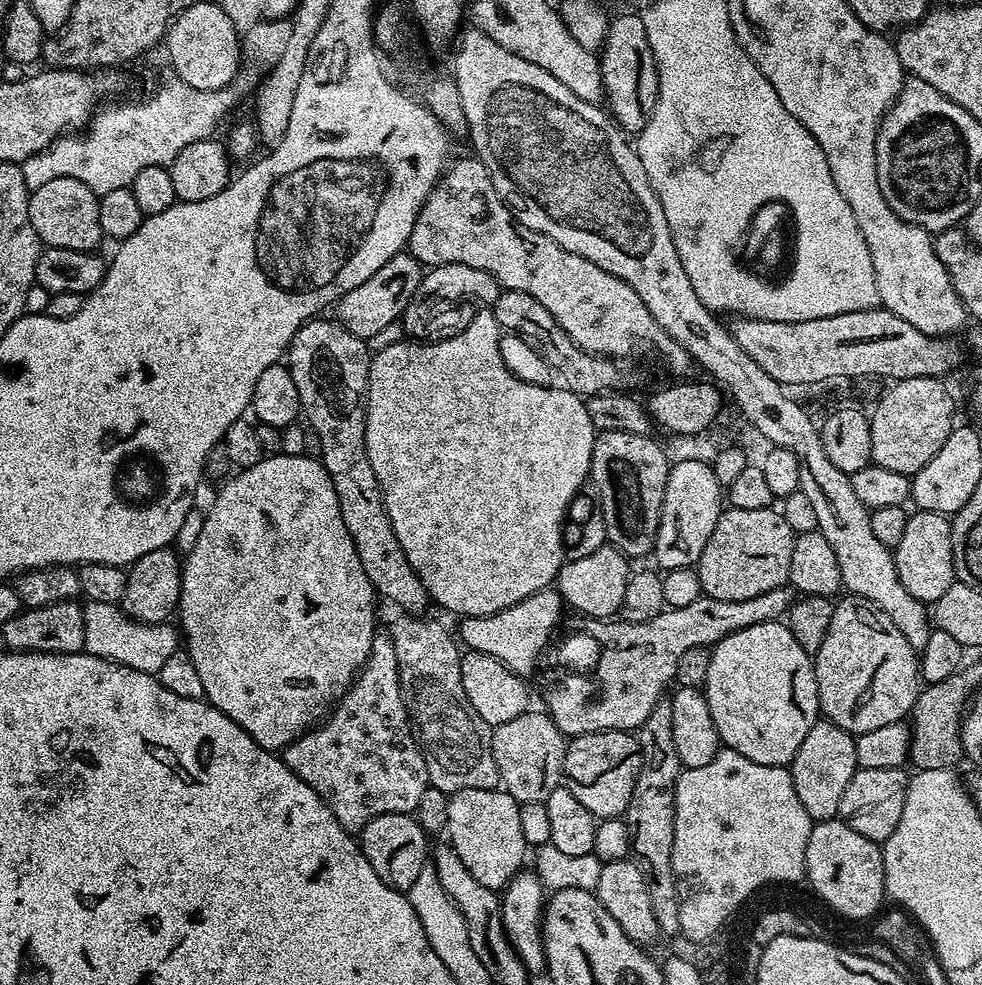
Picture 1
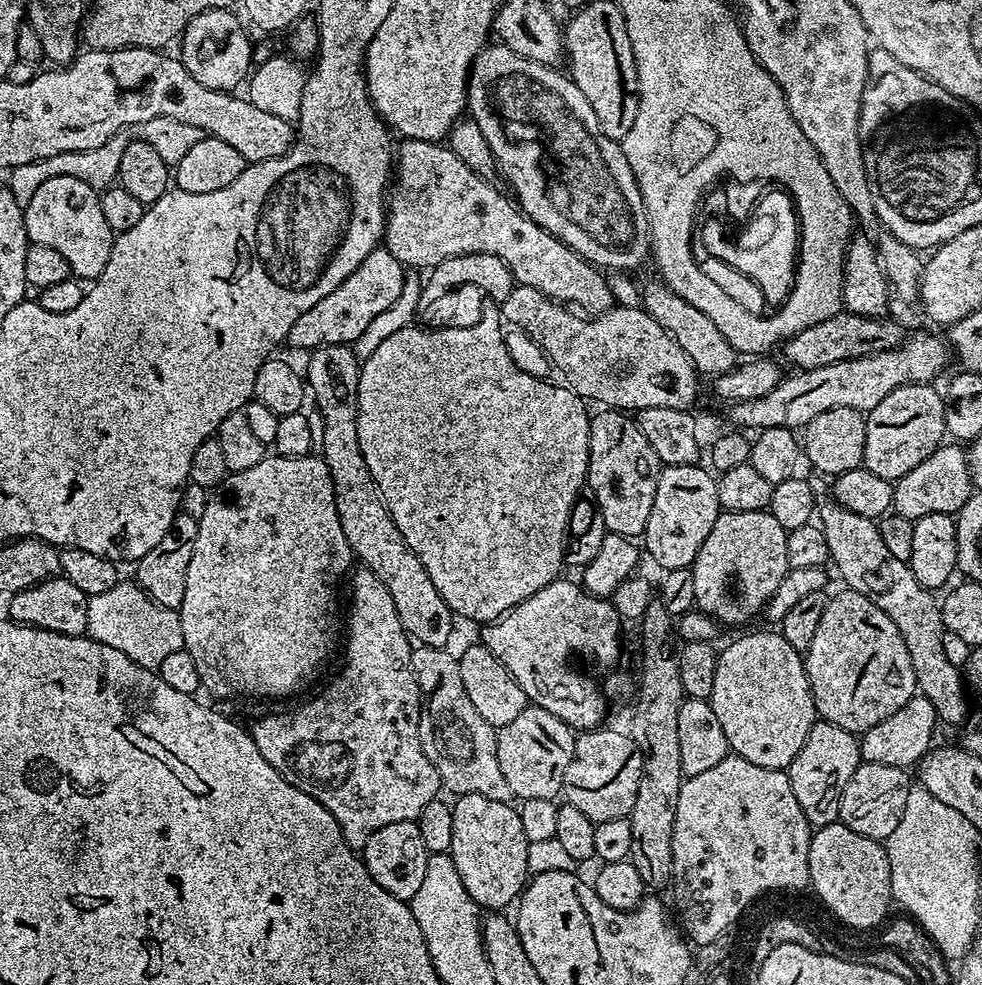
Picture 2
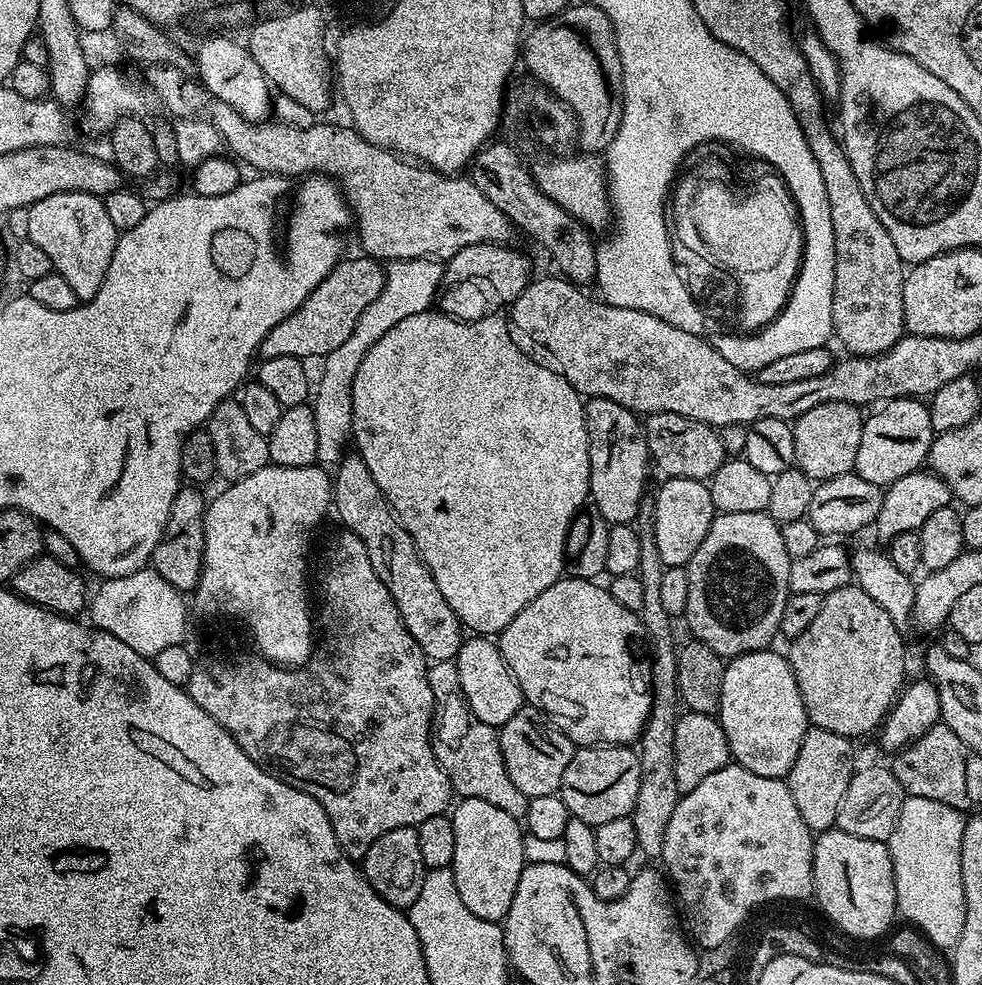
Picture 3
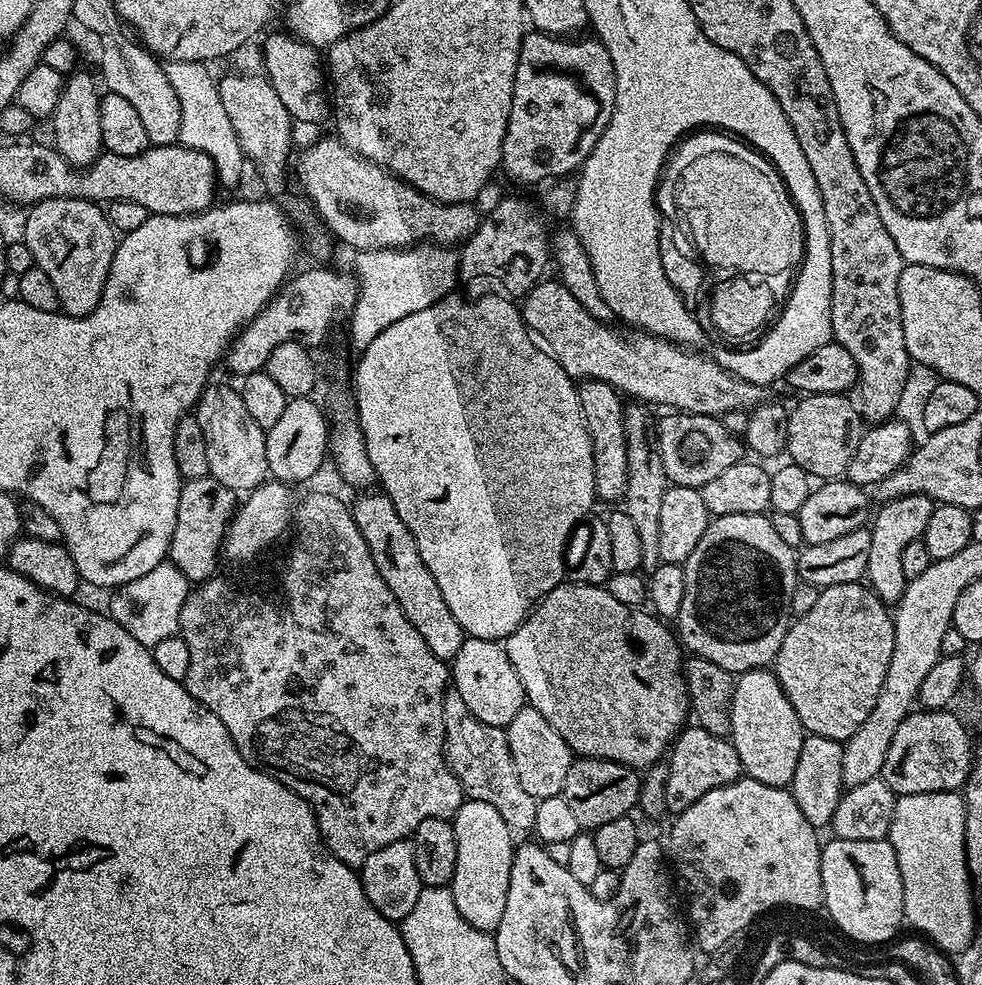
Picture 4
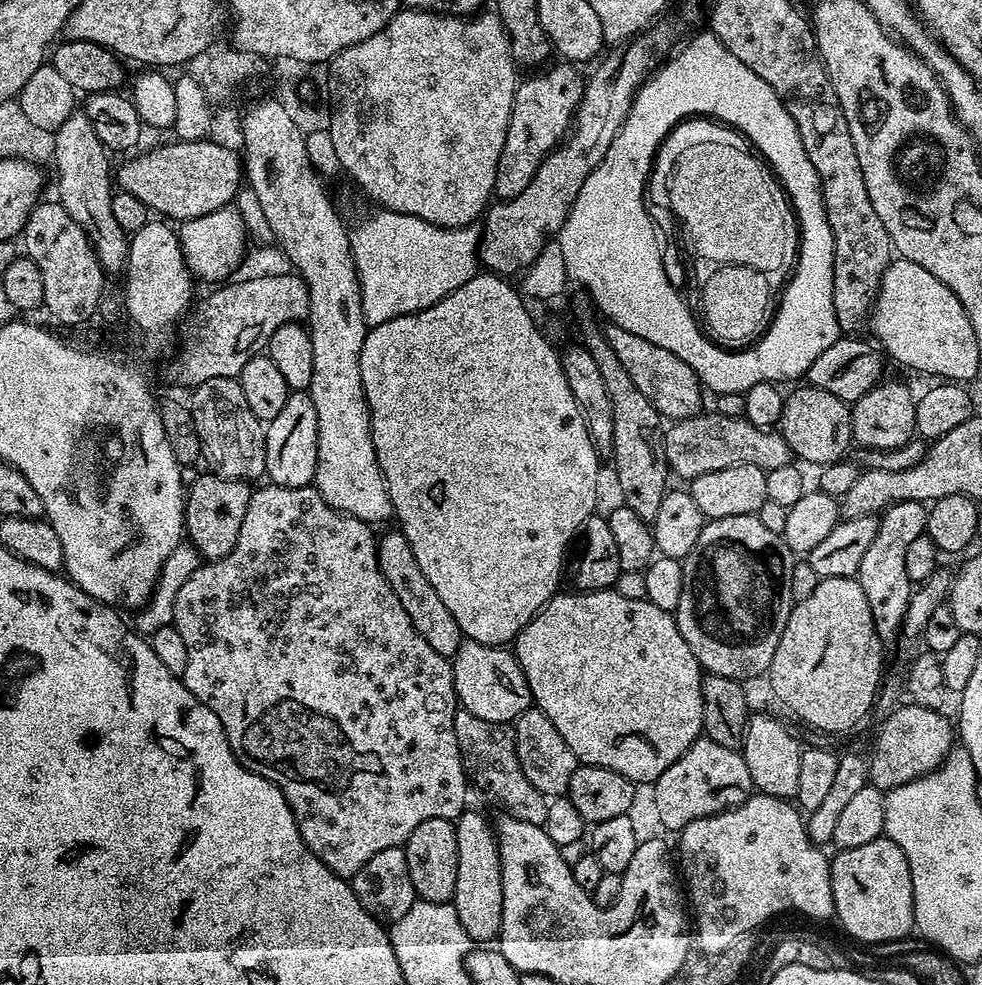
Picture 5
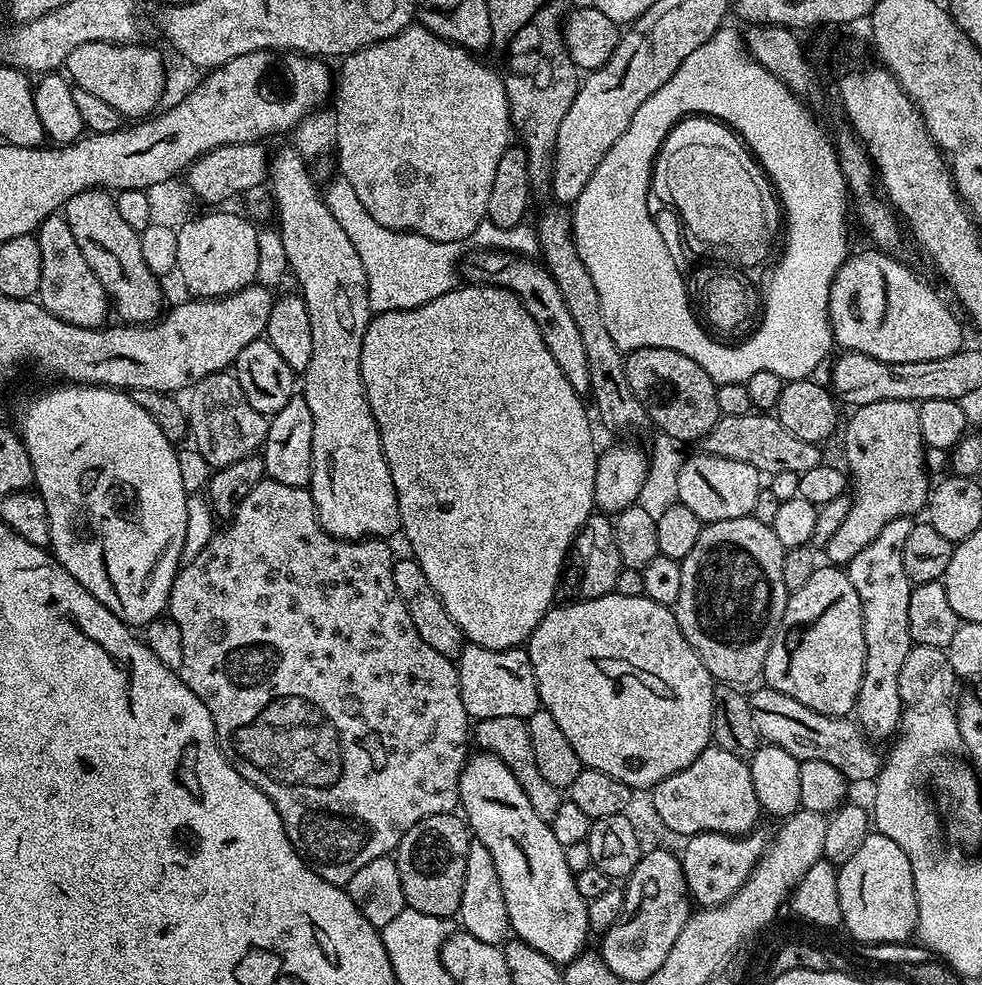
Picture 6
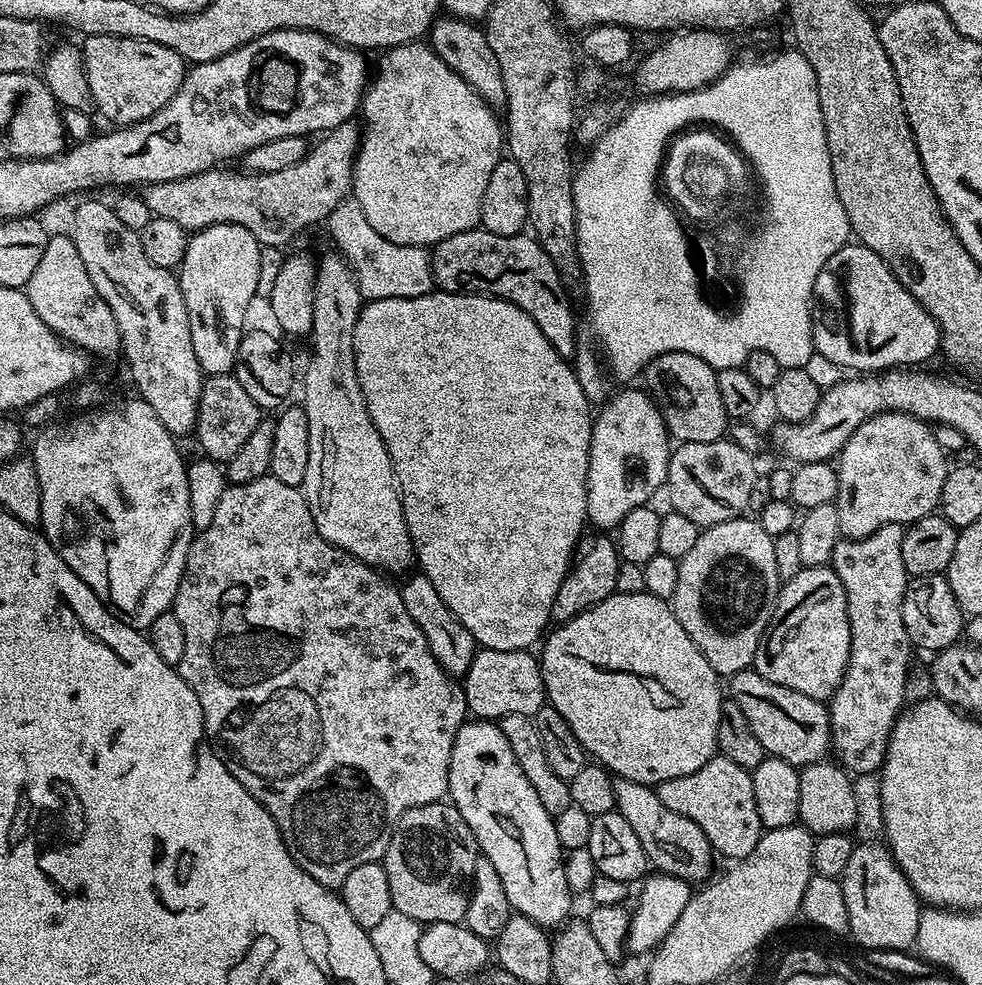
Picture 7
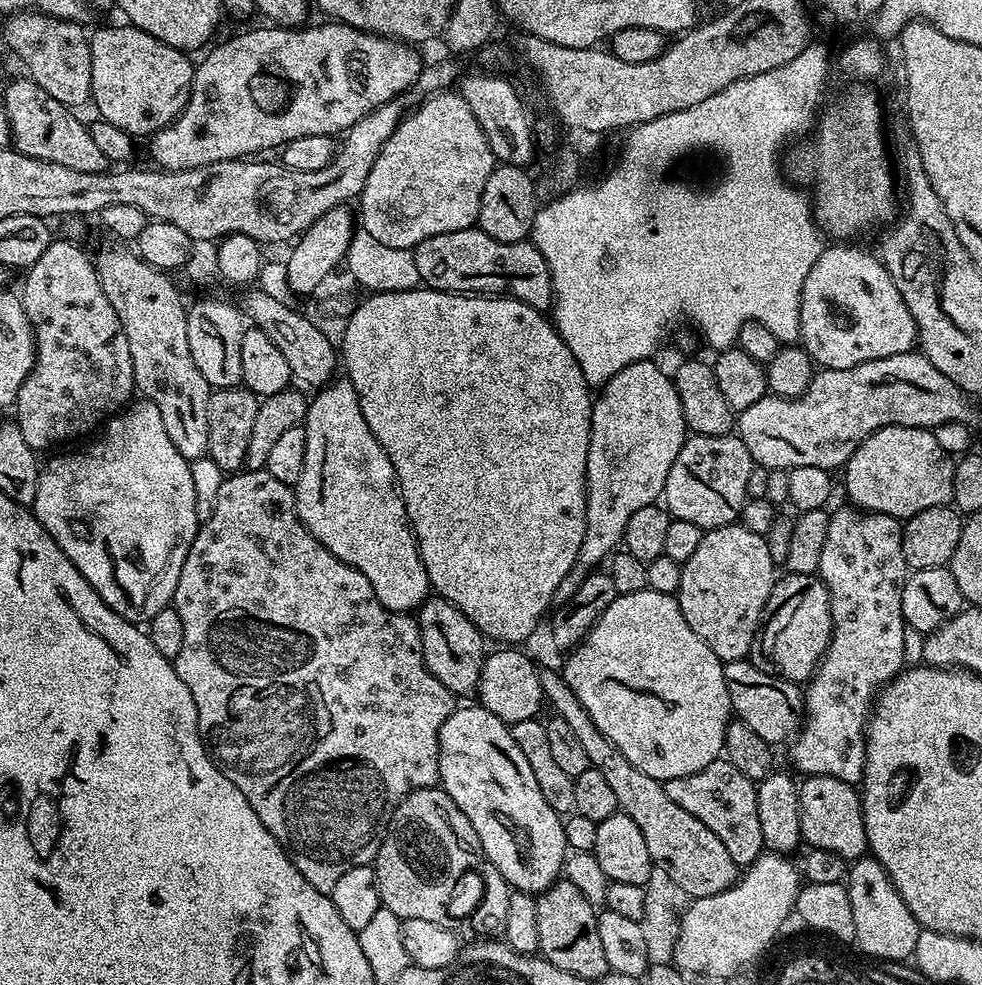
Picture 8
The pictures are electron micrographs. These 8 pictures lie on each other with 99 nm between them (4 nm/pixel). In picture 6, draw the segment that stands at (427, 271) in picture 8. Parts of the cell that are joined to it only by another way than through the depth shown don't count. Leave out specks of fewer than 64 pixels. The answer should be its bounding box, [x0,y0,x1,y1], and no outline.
[459,248,590,393]

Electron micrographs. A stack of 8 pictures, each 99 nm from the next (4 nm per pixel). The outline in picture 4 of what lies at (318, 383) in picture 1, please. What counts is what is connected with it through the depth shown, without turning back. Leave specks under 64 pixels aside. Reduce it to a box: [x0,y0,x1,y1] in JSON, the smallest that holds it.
[351,490,466,662]

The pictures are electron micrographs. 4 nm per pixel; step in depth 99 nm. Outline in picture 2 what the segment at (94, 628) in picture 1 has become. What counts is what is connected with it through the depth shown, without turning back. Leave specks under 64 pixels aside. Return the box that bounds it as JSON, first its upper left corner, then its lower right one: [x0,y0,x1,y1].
[86,582,184,669]

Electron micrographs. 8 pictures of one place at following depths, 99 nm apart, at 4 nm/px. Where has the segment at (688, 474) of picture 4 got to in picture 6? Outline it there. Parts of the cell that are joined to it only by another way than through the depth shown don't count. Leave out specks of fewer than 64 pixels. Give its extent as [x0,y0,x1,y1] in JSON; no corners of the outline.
[702,410,825,474]

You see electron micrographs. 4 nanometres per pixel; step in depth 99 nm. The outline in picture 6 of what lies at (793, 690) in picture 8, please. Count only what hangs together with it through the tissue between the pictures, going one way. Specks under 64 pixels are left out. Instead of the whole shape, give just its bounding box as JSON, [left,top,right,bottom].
[748,686,882,782]

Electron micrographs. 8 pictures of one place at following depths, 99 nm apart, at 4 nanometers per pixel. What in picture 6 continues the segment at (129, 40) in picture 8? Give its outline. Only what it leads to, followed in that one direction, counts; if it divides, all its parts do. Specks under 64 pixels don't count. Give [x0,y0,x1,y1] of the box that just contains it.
[66,42,165,118]

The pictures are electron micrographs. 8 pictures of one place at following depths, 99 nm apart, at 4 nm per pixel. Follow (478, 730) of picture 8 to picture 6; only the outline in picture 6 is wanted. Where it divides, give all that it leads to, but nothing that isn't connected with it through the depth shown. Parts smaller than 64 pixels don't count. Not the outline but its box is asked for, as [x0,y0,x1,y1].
[460,750,590,966]

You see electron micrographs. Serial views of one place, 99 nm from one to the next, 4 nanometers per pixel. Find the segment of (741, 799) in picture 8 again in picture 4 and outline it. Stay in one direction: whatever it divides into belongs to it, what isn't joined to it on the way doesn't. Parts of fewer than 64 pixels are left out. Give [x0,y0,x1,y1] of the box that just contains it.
[666,726,742,814]

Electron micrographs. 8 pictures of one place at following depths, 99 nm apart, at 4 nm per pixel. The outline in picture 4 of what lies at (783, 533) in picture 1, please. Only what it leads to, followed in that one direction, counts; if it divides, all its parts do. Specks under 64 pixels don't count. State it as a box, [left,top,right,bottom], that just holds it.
[678,514,798,674]

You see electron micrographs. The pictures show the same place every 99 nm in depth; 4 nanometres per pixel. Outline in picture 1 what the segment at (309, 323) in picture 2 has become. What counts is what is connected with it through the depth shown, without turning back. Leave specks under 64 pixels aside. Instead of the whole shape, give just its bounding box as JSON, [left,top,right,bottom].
[339,250,422,341]

